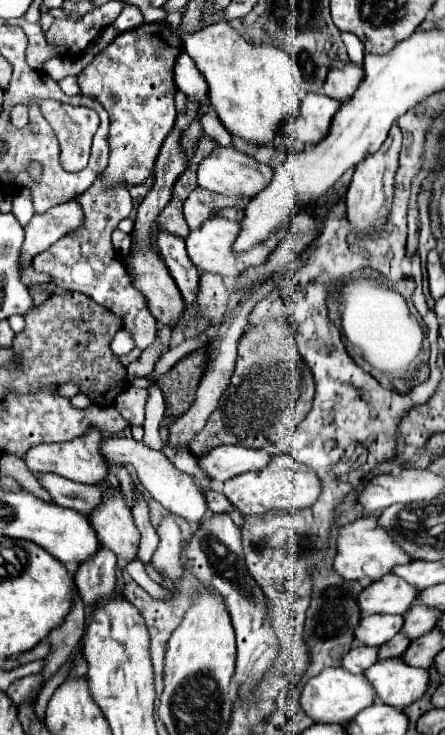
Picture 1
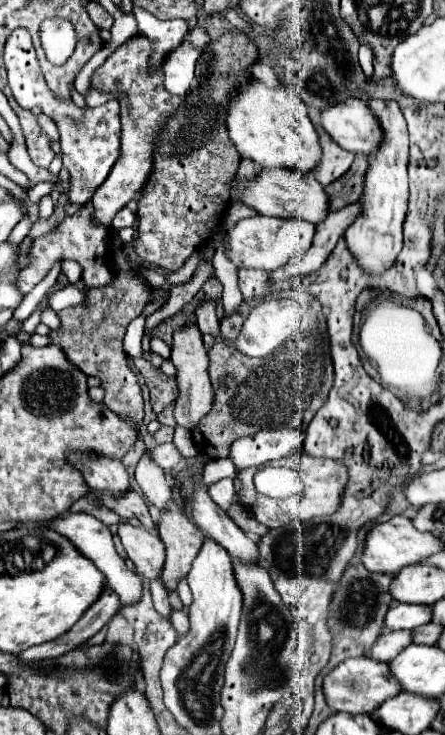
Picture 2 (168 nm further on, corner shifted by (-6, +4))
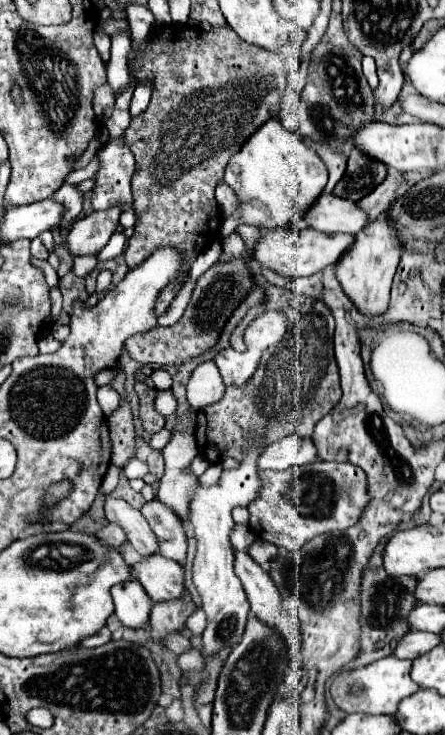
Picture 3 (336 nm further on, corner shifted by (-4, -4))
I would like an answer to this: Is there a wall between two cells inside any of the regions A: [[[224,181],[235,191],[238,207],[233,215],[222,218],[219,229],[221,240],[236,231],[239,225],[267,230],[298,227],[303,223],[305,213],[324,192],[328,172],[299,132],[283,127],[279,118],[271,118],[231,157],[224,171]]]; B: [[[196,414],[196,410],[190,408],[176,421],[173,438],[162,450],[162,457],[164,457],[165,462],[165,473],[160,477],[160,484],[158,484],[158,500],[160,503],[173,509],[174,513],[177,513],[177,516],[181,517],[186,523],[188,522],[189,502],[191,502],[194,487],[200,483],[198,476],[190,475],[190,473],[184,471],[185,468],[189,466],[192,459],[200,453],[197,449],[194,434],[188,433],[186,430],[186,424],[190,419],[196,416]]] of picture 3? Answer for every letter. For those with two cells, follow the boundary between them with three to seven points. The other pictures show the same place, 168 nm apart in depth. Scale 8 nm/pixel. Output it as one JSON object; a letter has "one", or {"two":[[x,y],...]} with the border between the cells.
{"A":"one","B":"one"}

